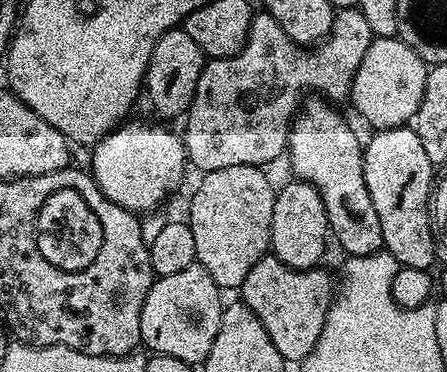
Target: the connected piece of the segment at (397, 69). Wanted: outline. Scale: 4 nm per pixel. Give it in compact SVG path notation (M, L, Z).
M374 39L354 77L350 105L373 125L373 130L407 126L424 98L428 71L429 66L405 41Z

